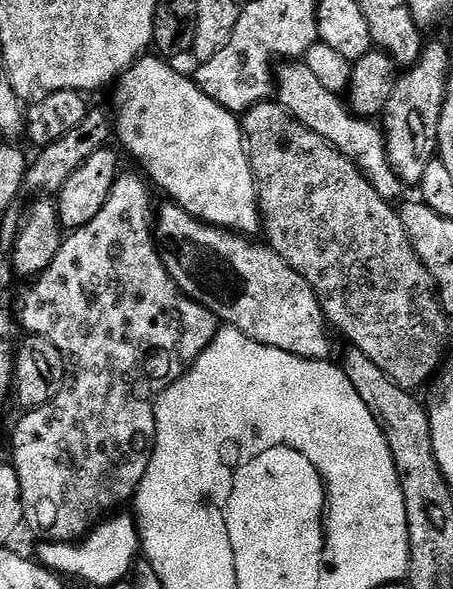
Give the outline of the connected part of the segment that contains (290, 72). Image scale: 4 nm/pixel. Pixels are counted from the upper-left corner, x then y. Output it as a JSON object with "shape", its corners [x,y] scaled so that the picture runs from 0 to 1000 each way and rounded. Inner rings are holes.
{"shape":[[[634,102],[625,112],[605,121],[603,153],[611,171],[634,192],[673,217],[700,224],[700,231],[715,234],[724,244],[740,248],[795,292],[823,312],[823,319],[852,343],[870,345],[872,336],[887,338],[894,328],[890,307],[868,292],[854,270],[854,238],[834,212],[808,200],[790,200],[775,192],[775,182],[751,161],[726,156],[700,127],[691,124],[669,102]]]}

